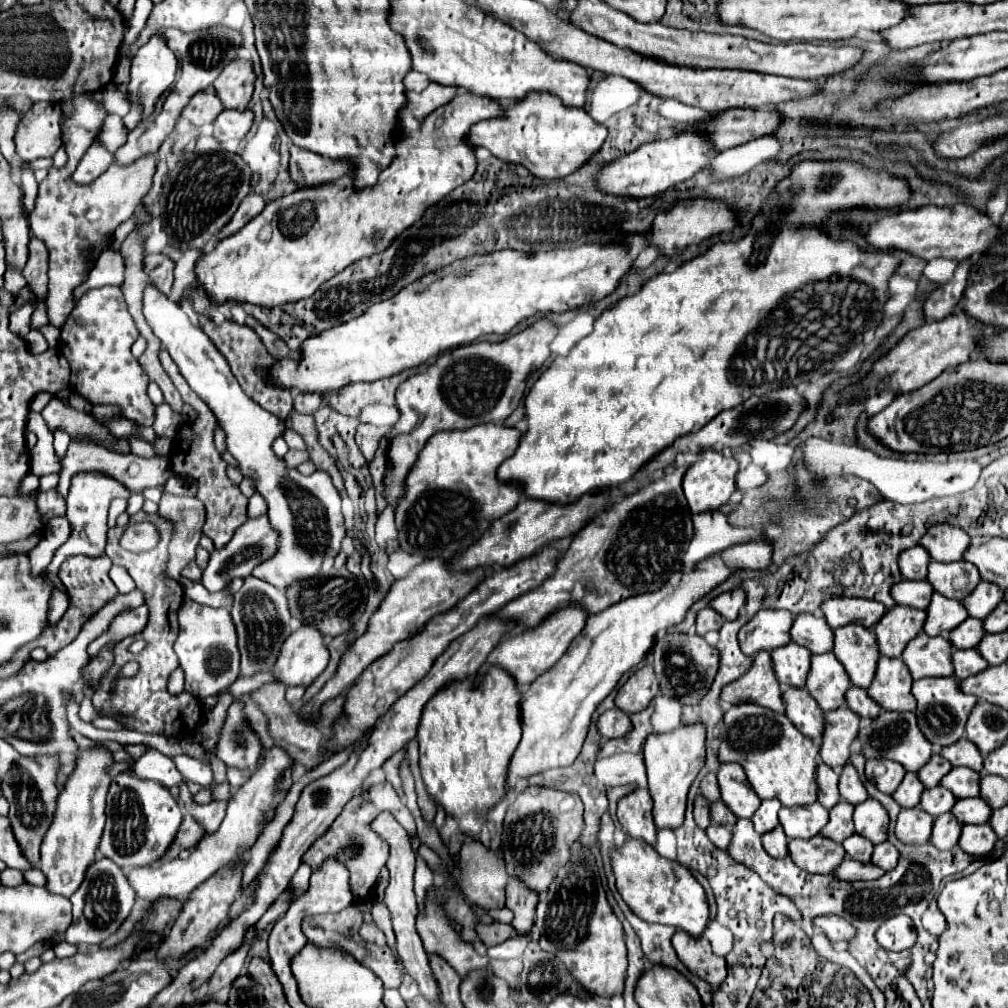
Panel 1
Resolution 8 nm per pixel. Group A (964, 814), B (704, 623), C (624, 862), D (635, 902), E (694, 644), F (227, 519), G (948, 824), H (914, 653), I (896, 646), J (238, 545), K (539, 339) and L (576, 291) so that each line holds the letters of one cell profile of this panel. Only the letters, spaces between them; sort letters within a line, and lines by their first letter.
A
B
C D
E
F
G
H
I
J
K
L

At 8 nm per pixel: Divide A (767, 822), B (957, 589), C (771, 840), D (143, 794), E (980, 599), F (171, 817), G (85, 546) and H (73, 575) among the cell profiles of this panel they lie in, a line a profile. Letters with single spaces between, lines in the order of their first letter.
A
B
C
D F
E
G
H

